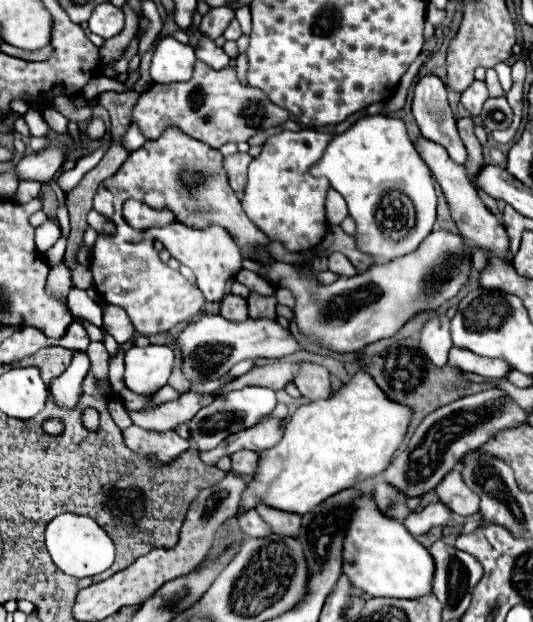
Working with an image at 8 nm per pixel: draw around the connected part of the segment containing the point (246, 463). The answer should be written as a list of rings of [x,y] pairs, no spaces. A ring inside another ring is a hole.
[[[240,450],[230,456],[232,458],[232,470],[238,474],[254,474],[258,468],[258,454],[250,450]]]

